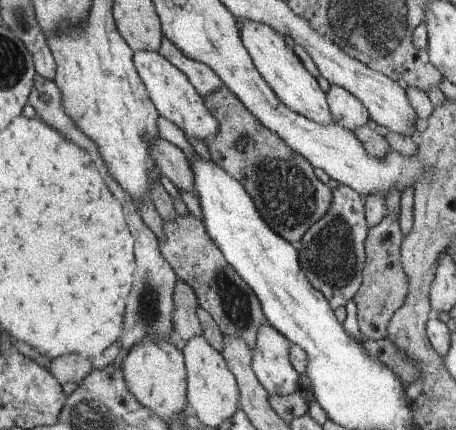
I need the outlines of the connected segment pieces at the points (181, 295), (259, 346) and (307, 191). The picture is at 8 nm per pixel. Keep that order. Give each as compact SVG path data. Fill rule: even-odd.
M180 279L176 280L174 292L174 314L172 324L175 332L182 340L203 334L203 328L197 317L200 308L198 298L189 284Z
M270 323L258 328L256 346L251 350L252 366L269 395L294 396L301 390L299 372L290 362L290 346Z
M220 86L212 94L204 96L206 110L218 122L218 134L206 138L206 145L214 164L222 166L230 176L238 179L251 196L254 206L258 208L262 220L270 226L276 234L297 245L306 231L318 222L330 210L333 189L324 184L314 175L314 168L310 162L297 152L294 152L275 132L268 130L249 110L234 96L226 86Z

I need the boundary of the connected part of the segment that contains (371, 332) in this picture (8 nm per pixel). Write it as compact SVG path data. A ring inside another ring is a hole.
M387 214L376 226L369 227L365 240L366 262L362 270L362 284L354 295L358 328L364 337L385 339L393 314L404 306L408 294L408 278L401 264L401 242L404 236L398 225L399 214Z

